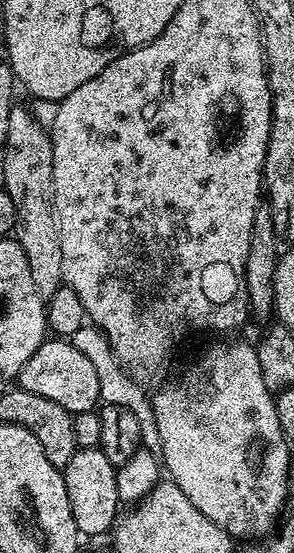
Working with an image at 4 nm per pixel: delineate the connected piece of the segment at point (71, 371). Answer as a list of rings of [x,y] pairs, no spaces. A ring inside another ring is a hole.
[[[47,338],[24,362],[22,373],[16,378],[17,383],[28,394],[40,394],[40,398],[49,398],[64,406],[71,414],[75,412],[93,412],[100,404],[100,385],[96,378],[95,367],[88,362],[87,356],[80,354],[71,341],[66,338]]]

